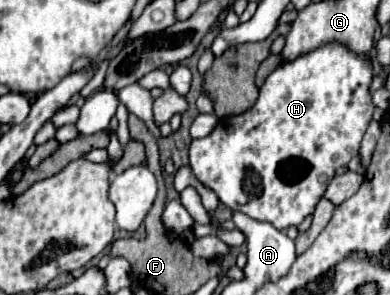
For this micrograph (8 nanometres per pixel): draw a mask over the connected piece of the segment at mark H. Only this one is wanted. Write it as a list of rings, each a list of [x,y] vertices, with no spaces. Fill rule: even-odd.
[[[328,43],[292,63],[282,63],[264,81],[258,101],[248,111],[220,119],[208,137],[192,141],[190,167],[196,179],[208,185],[232,211],[242,211],[256,221],[268,221],[282,231],[290,225],[300,225],[306,215],[314,213],[334,171],[358,155],[362,135],[374,111],[368,93],[370,83],[372,65],[338,43]]]

